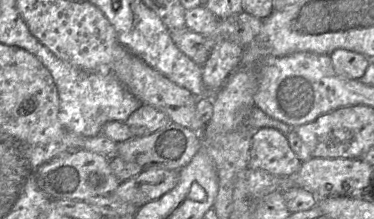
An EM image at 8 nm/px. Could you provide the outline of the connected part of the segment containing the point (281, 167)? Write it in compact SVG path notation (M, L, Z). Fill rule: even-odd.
M270 127L253 131L248 168L289 177L298 172L301 164L291 149L286 134Z

